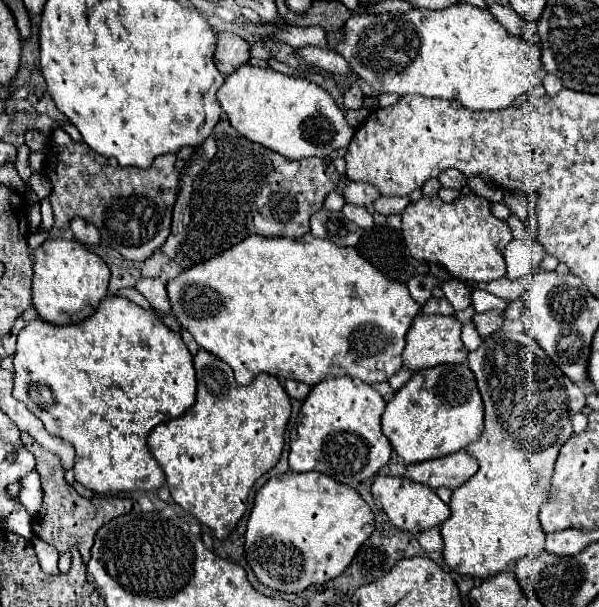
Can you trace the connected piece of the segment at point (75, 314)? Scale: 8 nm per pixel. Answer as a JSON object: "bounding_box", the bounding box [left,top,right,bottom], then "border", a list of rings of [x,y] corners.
{"bounding_box":[32,239,110,325],"border":[[[46,239],[34,251],[32,305],[38,317],[52,325],[72,325],[90,317],[108,293],[110,269],[76,239]]]}

